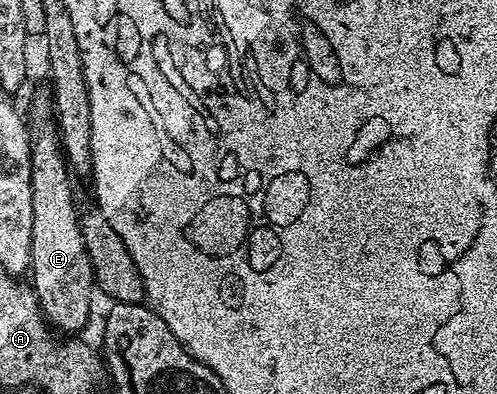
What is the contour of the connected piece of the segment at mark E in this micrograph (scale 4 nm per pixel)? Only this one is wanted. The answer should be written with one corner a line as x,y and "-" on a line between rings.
47,95
32,100
30,137
30,199
34,205
34,223
30,225
30,287
36,293
45,320
57,333
80,334
92,312
94,281
90,256
82,242
78,207
72,198
70,169
60,147
52,102

